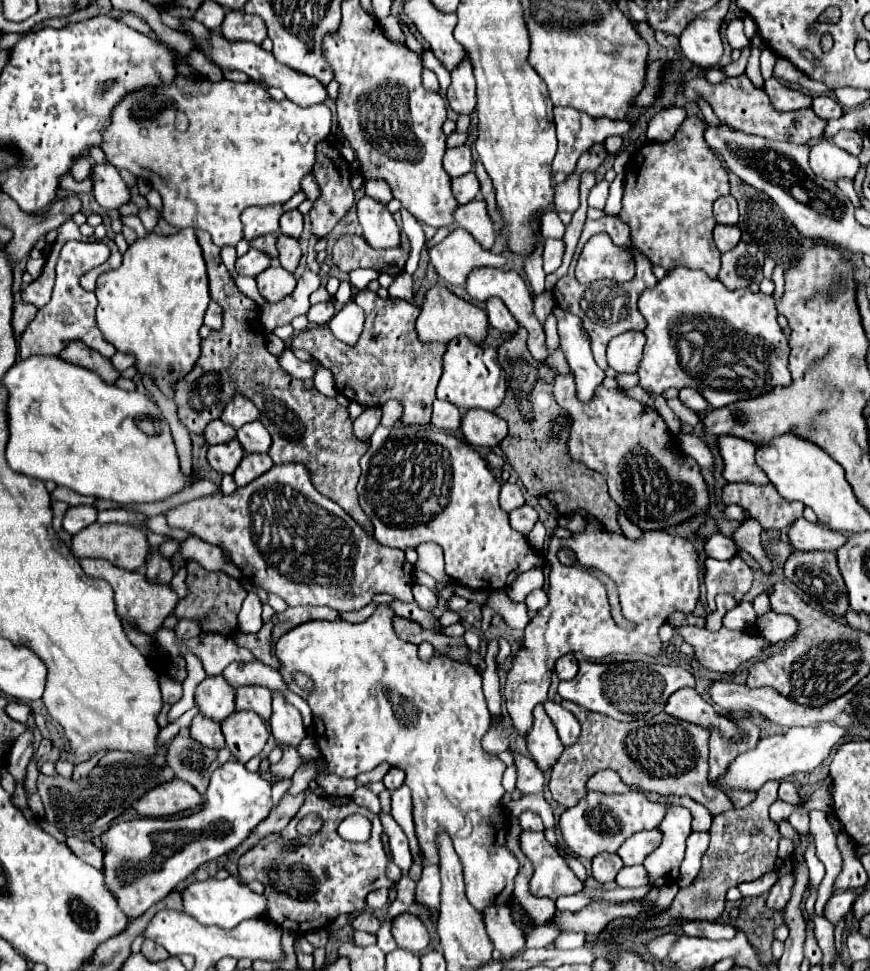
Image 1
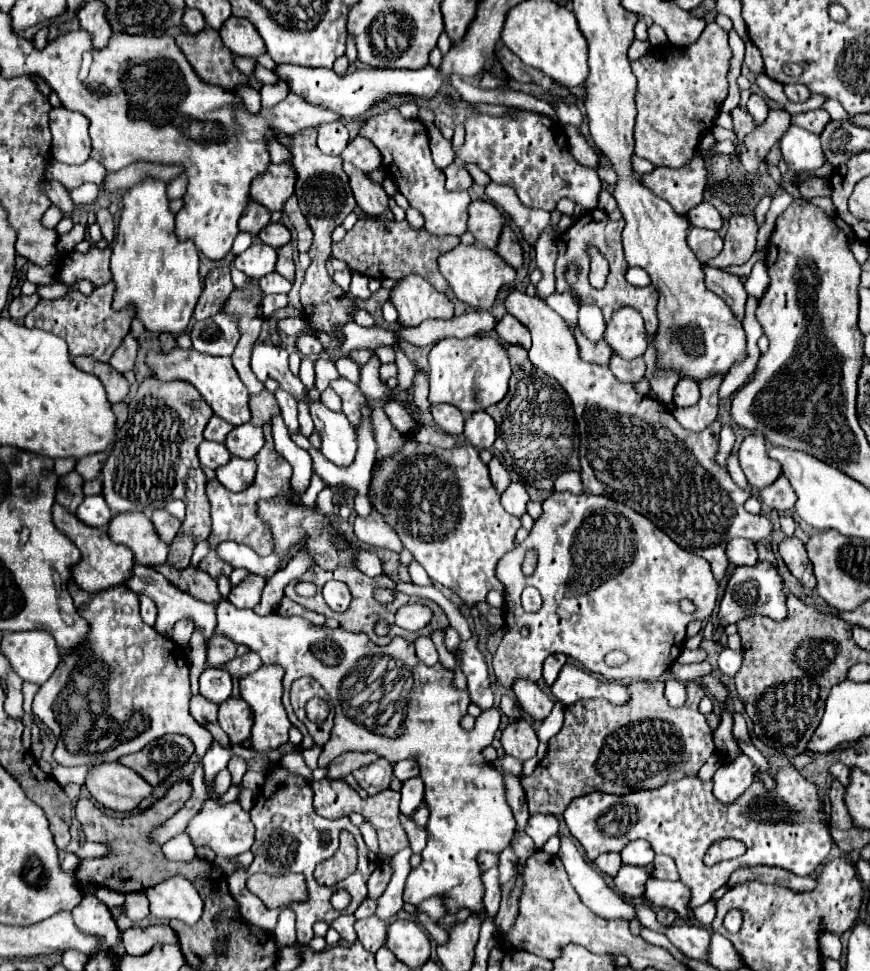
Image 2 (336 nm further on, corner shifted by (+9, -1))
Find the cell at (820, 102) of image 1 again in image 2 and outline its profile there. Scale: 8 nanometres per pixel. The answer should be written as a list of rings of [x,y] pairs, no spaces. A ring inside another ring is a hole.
[[[788,84],[784,86],[784,92],[790,102],[806,102],[810,98],[810,90],[804,84]]]

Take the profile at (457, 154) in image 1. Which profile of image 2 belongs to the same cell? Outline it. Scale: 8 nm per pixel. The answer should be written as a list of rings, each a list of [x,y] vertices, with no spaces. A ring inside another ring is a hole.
[[[434,124],[428,128],[428,136],[430,136],[430,150],[432,150],[432,158],[434,158],[434,162],[444,170],[446,166],[450,166],[450,164],[454,162],[456,152],[454,152],[450,140],[446,140],[446,138],[442,136],[442,132],[440,132]]]

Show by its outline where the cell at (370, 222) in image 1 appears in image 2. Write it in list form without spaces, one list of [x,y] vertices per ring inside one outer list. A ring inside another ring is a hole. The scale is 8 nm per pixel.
[[[344,164],[344,172],[350,178],[350,188],[352,194],[356,198],[358,208],[370,216],[370,218],[378,218],[388,210],[388,194],[384,192],[384,188],[376,182],[372,182],[362,170],[358,170],[352,164]]]

